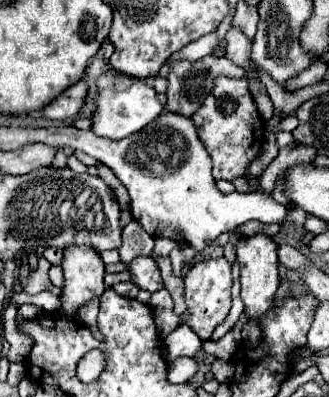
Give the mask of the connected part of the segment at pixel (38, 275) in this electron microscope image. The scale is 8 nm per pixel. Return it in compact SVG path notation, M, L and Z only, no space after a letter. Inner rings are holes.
M39 256L39 268L29 274L27 284L25 284L25 288L23 288L27 294L37 294L37 292L47 290L47 286L49 286L49 278L47 278L49 266L51 266L51 264L49 264L43 256Z

